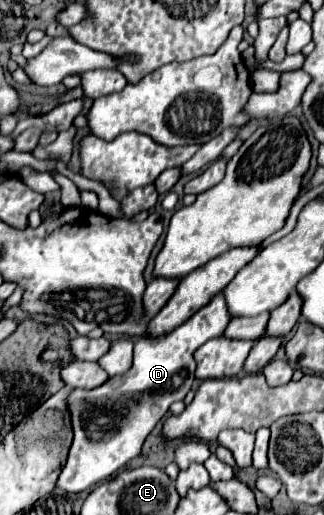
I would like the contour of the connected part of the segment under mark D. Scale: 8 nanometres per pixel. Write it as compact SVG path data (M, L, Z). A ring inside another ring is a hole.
M216 294L204 308L200 308L190 320L180 324L176 330L162 338L140 338L134 344L134 364L126 374L108 378L102 386L92 390L72 388L66 398L74 442L68 454L68 462L62 468L56 490L62 494L82 492L108 476L112 476L118 468L122 468L128 460L136 458L142 450L146 436L160 422L160 418L168 412L168 406L176 400L184 400L194 382L196 362L192 354L210 338L218 338L226 324L230 322L230 314L222 294ZM94 422L110 424L120 422L114 432L106 432L100 440L94 440Z

